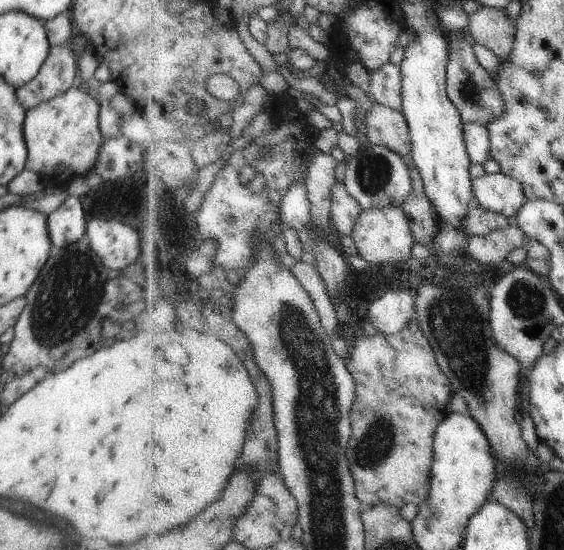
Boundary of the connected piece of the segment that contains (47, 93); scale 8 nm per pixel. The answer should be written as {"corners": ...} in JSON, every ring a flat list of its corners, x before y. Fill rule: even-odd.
{"corners":[[67,44,49,47,48,57,38,75,26,85,16,88,18,103,24,109,47,102,74,85,77,61,72,52]]}

